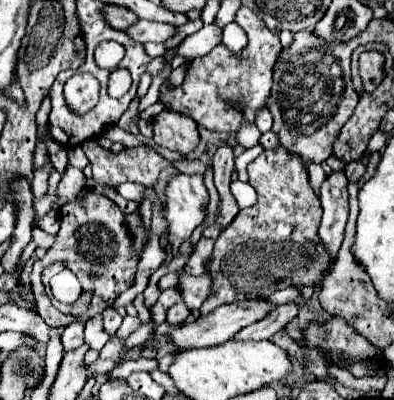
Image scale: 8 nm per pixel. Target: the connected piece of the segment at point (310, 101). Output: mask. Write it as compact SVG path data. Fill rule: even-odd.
M297 33L295 41L291 47L283 49L279 55L279 61L275 63L275 73L273 73L273 89L271 97L267 101L267 107L273 115L273 131L279 135L279 141L283 147L291 149L299 157L303 157L303 163L315 161L321 163L333 153L333 143L339 137L343 125L355 111L359 103L359 95L347 87L339 87L335 93L335 83L341 83L343 73L321 73L321 41L313 33Z

